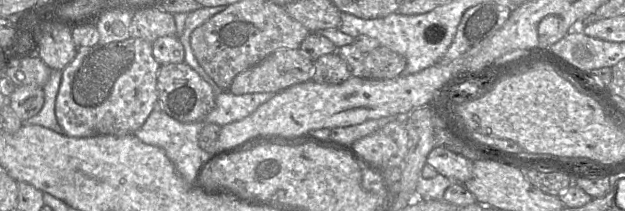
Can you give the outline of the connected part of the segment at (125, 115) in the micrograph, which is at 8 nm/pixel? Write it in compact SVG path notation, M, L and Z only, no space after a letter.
M141 38L98 43L77 51L75 58L62 70L55 102L55 115L65 135L134 134L158 101L157 76L160 66L152 54L152 43Z

